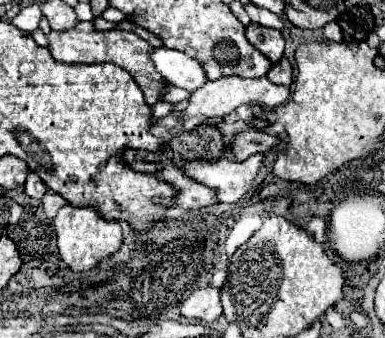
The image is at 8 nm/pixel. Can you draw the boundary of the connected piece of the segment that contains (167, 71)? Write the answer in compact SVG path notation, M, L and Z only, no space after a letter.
M157 47L149 55L151 55L151 61L155 63L155 69L171 85L193 91L207 81L203 67L195 59L187 57L181 51L173 51L173 49L167 49L167 47Z

